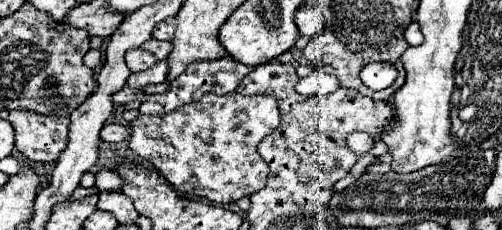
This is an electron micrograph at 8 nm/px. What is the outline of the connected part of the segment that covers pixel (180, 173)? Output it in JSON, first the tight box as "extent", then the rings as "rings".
{"extent":[128,95,280,205],"rings":[[[204,95],[200,101],[164,115],[138,115],[130,121],[128,147],[152,163],[178,193],[228,205],[264,189],[268,165],[256,147],[278,123],[280,111],[274,97]]]}

